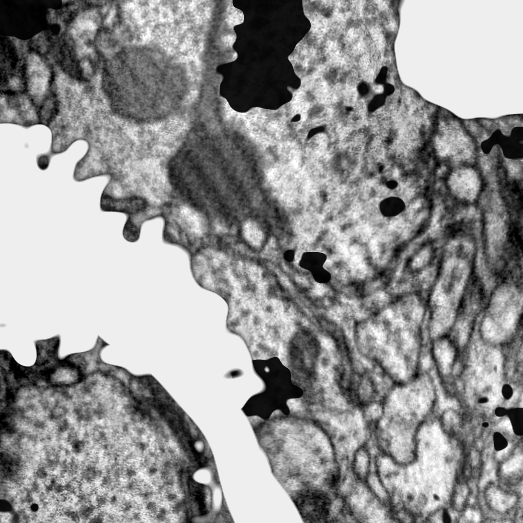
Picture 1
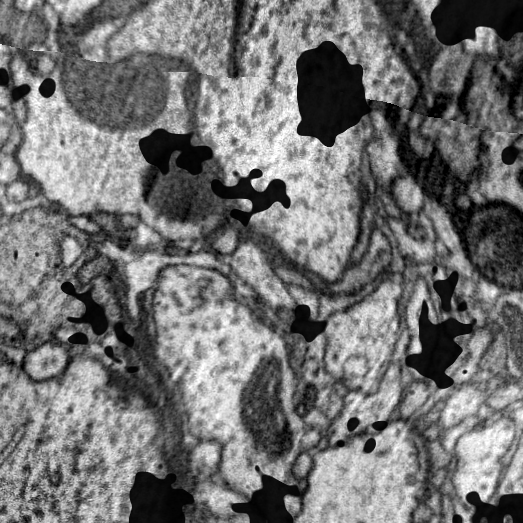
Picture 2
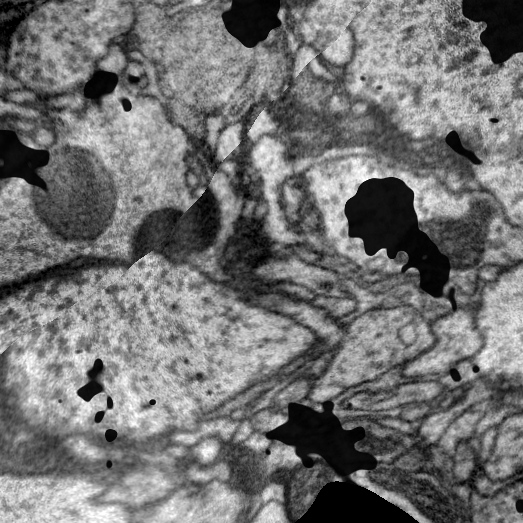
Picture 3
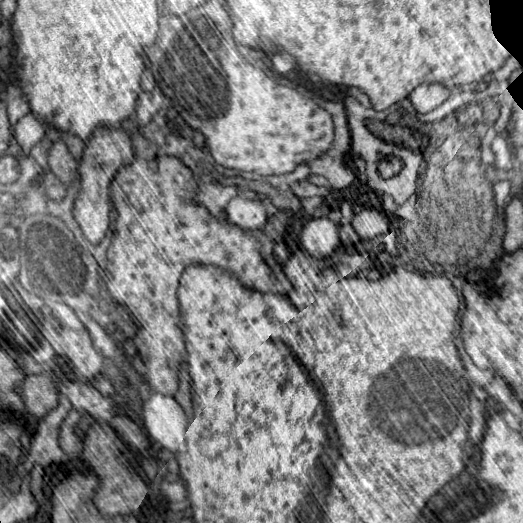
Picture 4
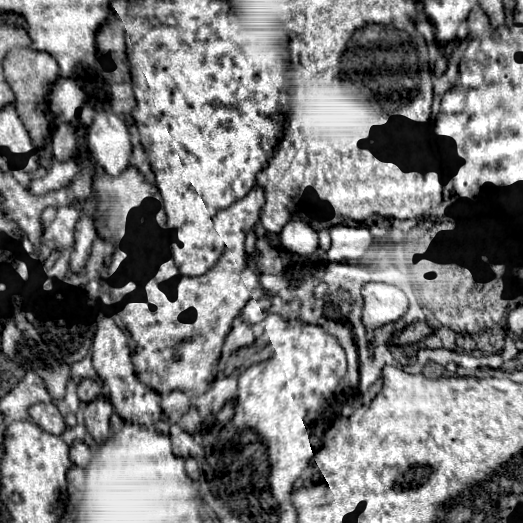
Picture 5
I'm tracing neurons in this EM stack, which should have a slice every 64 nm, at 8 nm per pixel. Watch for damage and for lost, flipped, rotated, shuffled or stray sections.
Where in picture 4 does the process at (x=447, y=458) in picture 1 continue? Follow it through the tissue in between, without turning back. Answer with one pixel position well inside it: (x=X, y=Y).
(x=80, y=33)

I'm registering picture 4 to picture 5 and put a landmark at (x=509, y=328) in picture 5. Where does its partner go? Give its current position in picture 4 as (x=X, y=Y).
(x=485, y=151)

